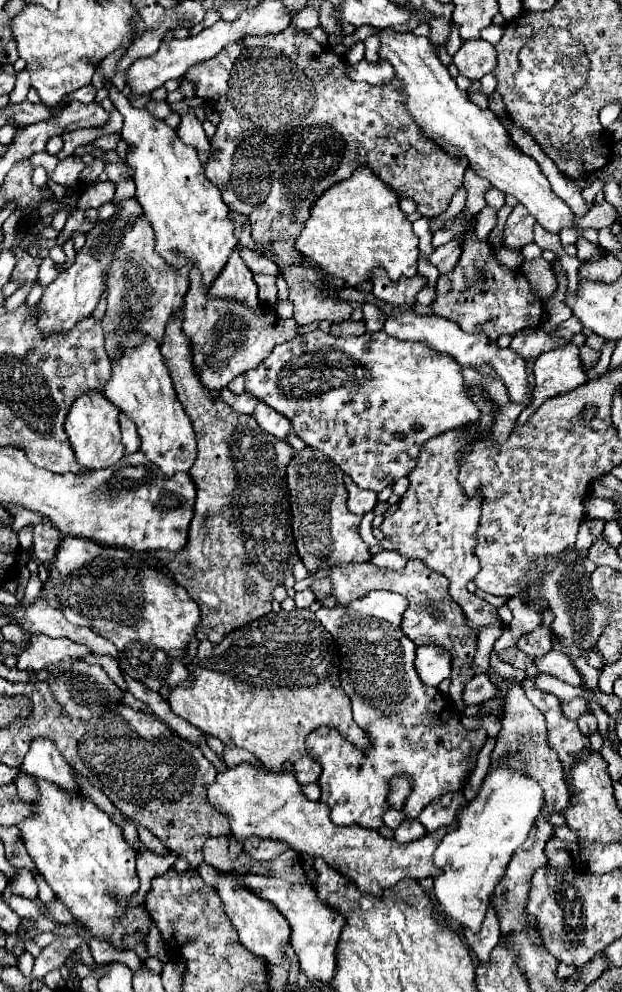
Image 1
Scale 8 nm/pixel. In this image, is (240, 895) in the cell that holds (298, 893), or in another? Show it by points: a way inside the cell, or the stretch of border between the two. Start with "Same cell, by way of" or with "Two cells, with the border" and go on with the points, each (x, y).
Two cells, with the border (233, 873), (243, 885), (246, 885), (258, 896), (273, 902), (274, 906), (278, 907), (282, 916), (288, 921), (288, 926), (290, 926), (289, 943)

